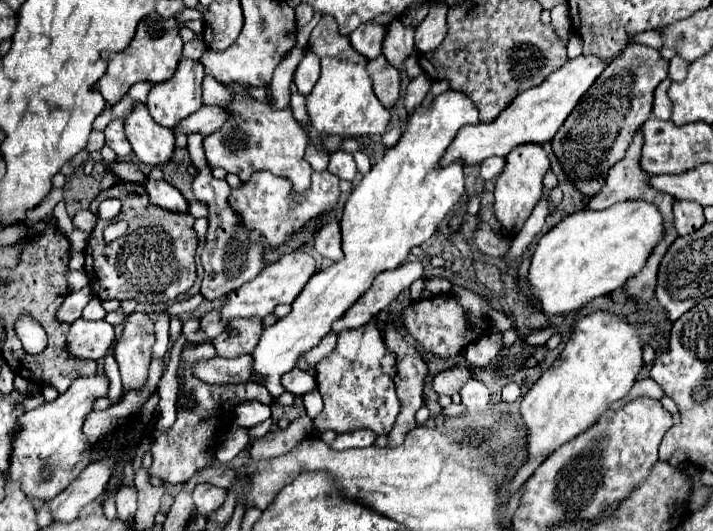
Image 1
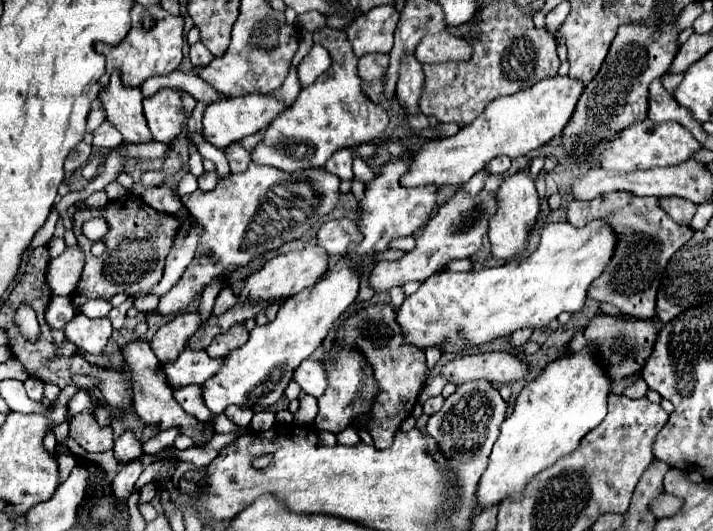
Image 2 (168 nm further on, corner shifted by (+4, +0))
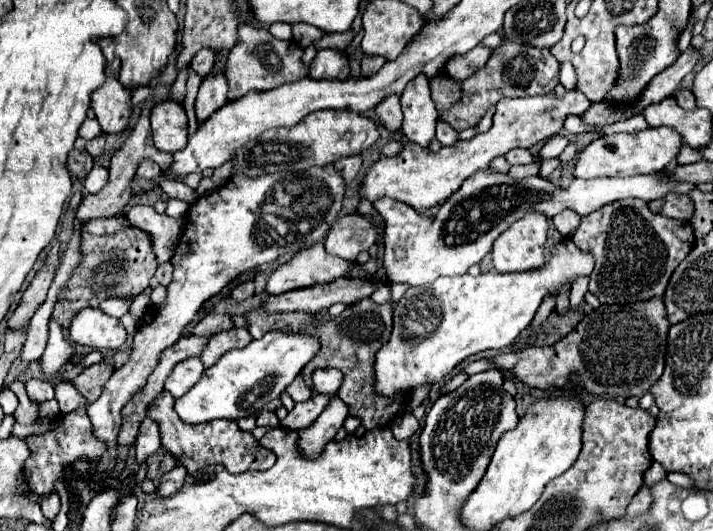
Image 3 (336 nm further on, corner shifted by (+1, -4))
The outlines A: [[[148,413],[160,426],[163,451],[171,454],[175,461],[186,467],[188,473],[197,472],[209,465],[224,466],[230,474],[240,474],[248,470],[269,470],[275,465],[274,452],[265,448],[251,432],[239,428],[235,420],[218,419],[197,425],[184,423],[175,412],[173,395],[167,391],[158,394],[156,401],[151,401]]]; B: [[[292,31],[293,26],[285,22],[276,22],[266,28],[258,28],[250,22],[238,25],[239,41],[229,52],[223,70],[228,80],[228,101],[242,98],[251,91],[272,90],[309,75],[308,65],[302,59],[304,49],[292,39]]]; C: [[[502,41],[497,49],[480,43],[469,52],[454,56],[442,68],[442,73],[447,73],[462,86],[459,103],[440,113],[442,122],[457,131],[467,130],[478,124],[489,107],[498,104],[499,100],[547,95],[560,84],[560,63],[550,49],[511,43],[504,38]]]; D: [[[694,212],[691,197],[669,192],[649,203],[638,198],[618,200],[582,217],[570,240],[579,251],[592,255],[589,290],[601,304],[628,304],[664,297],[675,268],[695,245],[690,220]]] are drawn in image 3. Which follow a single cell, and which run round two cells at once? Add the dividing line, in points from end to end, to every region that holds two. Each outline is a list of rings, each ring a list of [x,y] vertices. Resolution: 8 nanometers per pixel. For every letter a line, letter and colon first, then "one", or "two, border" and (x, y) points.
A: one
B: two, border (268, 27), (268, 31), (277, 38), (291, 39)
C: two, border (494, 49), (486, 63), (479, 70), (459, 82)
D: two, border (648, 203), (647, 206), (655, 213), (660, 212), (669, 217), (689, 221)

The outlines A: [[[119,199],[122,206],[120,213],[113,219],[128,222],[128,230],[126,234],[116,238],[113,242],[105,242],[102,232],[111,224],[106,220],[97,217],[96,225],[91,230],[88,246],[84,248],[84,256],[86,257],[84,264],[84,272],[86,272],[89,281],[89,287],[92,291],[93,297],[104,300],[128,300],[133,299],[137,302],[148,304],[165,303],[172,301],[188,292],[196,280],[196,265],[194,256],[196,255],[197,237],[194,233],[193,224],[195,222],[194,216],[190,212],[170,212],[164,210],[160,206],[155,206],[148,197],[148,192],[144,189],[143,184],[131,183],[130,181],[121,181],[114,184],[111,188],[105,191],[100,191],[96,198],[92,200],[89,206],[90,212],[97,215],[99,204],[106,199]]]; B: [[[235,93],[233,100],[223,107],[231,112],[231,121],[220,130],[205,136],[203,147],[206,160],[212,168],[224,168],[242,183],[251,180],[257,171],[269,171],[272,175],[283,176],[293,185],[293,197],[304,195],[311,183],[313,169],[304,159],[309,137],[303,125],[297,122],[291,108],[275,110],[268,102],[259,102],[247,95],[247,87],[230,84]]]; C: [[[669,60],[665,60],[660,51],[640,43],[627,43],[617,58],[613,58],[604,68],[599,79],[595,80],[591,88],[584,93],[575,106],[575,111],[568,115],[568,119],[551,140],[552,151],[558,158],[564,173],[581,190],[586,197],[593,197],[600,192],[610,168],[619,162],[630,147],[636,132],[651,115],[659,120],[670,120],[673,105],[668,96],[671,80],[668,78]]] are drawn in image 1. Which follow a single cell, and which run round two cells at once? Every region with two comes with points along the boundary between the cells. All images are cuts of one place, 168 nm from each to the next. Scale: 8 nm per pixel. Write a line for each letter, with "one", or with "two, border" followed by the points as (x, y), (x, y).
A: one
B: one
C: two, border (667, 77), (653, 91), (651, 114)

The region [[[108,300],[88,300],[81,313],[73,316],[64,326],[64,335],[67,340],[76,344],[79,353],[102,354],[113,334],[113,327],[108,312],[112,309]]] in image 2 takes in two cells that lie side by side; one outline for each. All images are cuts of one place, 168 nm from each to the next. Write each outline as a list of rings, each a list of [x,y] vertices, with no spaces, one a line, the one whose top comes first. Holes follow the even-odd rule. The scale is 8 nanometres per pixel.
[[[93,299],[84,304],[84,307],[81,308],[81,313],[88,316],[88,318],[103,318],[107,317],[112,307],[108,300]]]
[[[77,313],[64,326],[67,340],[76,344],[79,353],[102,354],[113,334],[113,327],[108,317],[88,318],[85,314]]]

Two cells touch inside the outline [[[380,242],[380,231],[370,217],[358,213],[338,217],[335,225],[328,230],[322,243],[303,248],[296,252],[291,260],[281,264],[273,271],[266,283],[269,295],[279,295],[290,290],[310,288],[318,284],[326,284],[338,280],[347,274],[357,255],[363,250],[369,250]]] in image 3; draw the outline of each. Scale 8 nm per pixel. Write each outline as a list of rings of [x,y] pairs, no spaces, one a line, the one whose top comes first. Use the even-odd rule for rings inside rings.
[[[358,213],[338,217],[323,241],[328,254],[354,262],[358,254],[379,242],[379,228],[370,217]]]
[[[315,243],[296,252],[291,260],[273,271],[266,283],[269,295],[310,288],[338,280],[347,274],[354,261],[328,254],[324,243]]]

